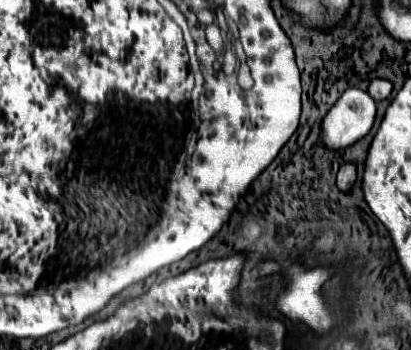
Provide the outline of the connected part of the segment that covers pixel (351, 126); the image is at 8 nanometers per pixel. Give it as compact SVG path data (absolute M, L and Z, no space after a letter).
M347 89L321 121L323 145L341 151L369 133L375 121L375 101L361 89Z

